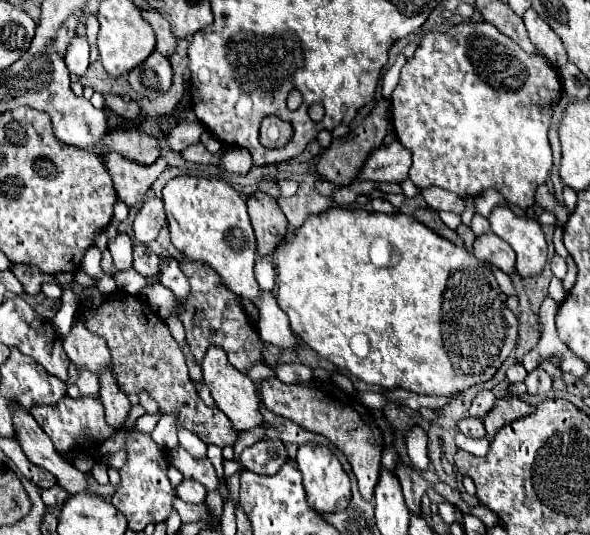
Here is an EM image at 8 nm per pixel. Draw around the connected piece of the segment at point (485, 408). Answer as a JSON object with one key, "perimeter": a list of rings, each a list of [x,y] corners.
{"perimeter":[[[481,390],[481,392],[475,396],[475,400],[473,400],[471,408],[469,408],[469,416],[485,418],[485,414],[493,408],[495,400],[497,400],[497,398],[495,398],[495,394],[493,394],[491,390]]]}

